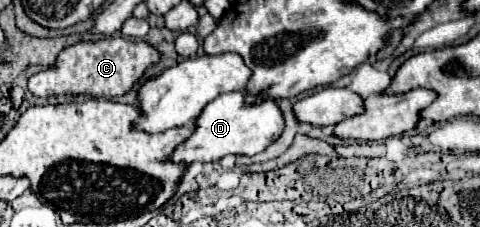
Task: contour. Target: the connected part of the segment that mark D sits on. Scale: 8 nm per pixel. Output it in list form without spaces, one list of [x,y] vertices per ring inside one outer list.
[[[228,92],[220,94],[220,98],[208,102],[200,116],[196,118],[196,130],[188,140],[176,146],[172,154],[172,162],[176,164],[194,164],[194,162],[216,162],[228,154],[244,154],[254,156],[262,152],[270,142],[274,142],[284,128],[282,112],[274,100],[266,100],[260,104],[244,106],[244,92]]]

